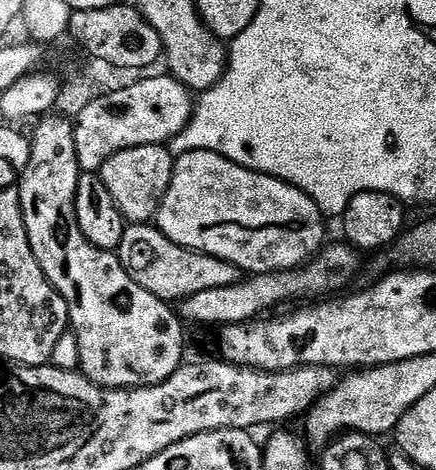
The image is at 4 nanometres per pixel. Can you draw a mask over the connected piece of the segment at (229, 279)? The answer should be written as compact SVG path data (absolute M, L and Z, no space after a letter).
M154 223L127 224L116 252L130 278L167 303L181 303L200 291L212 291L212 287L224 287L240 279L240 271L232 263L172 243Z

